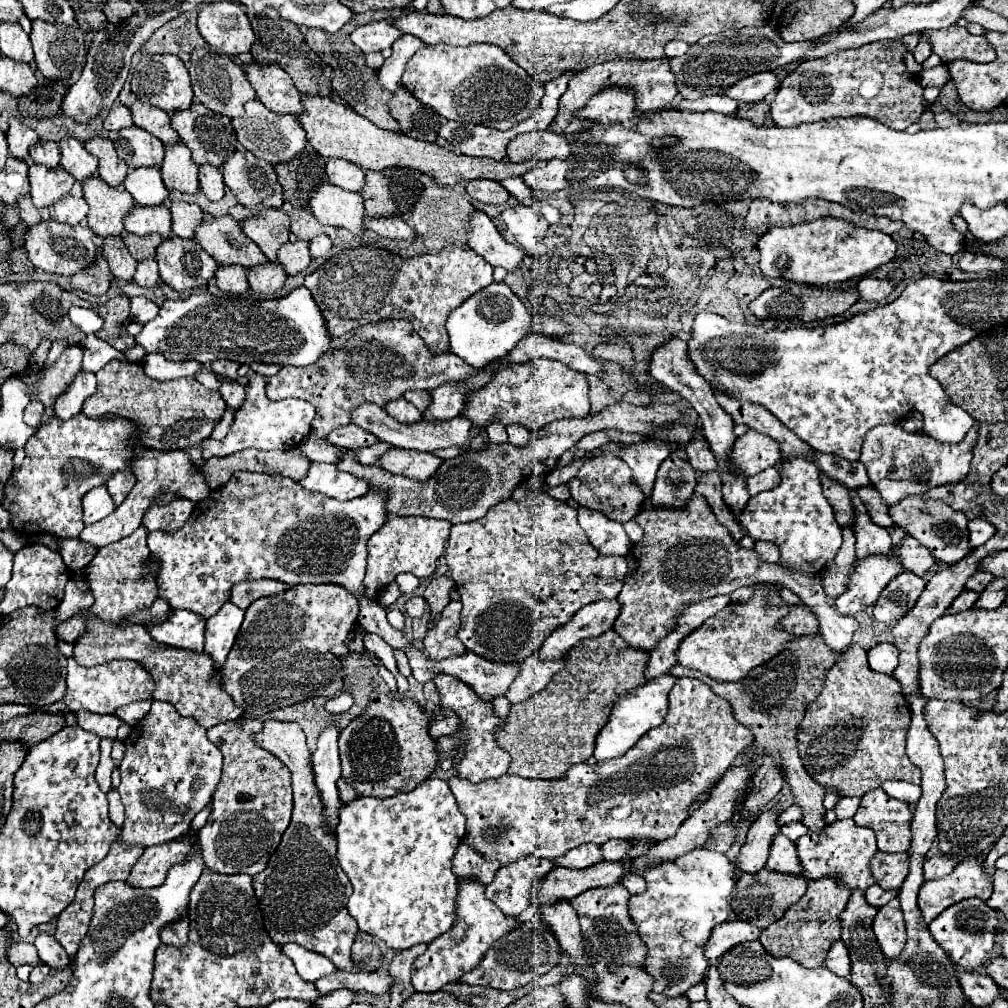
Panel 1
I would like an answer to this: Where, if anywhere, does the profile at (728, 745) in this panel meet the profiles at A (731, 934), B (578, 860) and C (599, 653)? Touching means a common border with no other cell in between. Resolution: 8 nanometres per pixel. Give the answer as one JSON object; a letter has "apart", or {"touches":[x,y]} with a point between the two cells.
{"A":"apart","B":{"touches":[575,847]},"C":{"touches":[546,779]}}

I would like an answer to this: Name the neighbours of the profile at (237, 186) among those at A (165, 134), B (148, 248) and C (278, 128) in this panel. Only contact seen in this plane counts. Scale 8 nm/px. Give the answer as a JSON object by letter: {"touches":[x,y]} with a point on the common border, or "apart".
{"A":"apart","B":"apart","C":{"touches":[257,156]}}

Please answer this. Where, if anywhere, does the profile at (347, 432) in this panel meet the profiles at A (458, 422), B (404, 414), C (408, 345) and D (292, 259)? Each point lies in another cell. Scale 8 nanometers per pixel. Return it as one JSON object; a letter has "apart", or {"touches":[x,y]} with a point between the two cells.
{"A":{"touches":[365,430]},"B":"apart","C":{"touches":[336,428]},"D":"apart"}

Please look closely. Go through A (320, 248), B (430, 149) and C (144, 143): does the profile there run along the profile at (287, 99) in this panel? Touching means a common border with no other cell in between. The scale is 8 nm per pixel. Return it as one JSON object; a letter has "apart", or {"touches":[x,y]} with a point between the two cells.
{"A":"apart","B":{"touches":[301,104]},"C":"apart"}

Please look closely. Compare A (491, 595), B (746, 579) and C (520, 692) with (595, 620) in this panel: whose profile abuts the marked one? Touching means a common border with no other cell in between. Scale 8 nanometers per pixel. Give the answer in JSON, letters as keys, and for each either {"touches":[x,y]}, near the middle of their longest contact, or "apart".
{"A":{"touches":[573,616]},"B":{"touches":[619,612]},"C":{"touches":[549,659]}}

